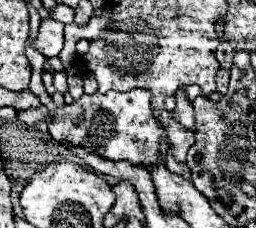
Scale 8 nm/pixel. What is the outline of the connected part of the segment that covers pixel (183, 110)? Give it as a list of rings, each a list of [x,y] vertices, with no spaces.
[[[182,90],[176,92],[176,102],[178,102],[178,106],[176,106],[176,112],[172,112],[172,118],[178,120],[180,124],[184,124],[188,130],[194,130],[194,124],[196,124],[194,110],[192,110],[192,104],[186,100]]]

